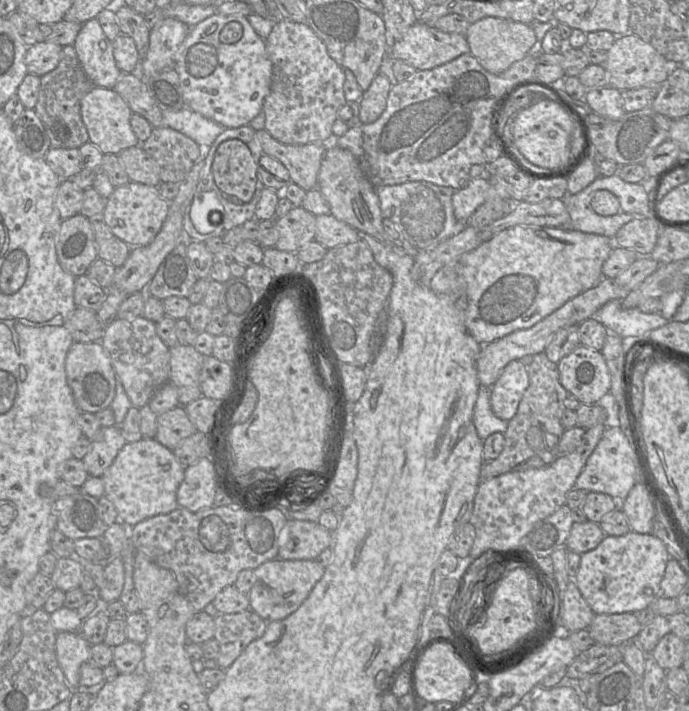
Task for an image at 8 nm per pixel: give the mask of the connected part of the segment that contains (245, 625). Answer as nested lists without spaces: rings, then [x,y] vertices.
[[[251,609],[237,613],[216,613],[214,638],[219,643],[216,663],[226,670],[253,640],[260,638],[267,628],[265,619]]]

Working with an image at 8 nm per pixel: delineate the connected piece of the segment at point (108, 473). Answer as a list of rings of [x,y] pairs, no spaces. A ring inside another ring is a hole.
[[[155,438],[126,442],[102,475],[104,495],[114,504],[118,520],[131,528],[147,518],[168,514],[179,507],[176,494],[184,479],[184,471],[185,467],[173,451]]]

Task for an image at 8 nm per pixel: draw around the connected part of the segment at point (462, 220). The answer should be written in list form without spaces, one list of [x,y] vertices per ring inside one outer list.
[[[477,177],[454,192],[453,211],[460,226],[466,226],[470,216],[485,202],[489,188],[487,177]]]

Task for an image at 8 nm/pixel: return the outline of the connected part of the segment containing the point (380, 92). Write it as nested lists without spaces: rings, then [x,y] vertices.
[[[382,71],[374,77],[369,88],[363,92],[359,99],[360,121],[369,124],[376,121],[387,105],[387,98],[394,81]]]

